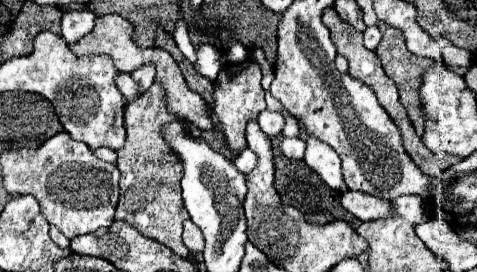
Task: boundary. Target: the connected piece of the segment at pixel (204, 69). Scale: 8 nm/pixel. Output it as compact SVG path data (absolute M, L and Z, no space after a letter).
M198 44L194 52L196 52L196 62L194 62L196 72L208 80L216 80L220 68L226 64L224 54L216 50L212 44Z

